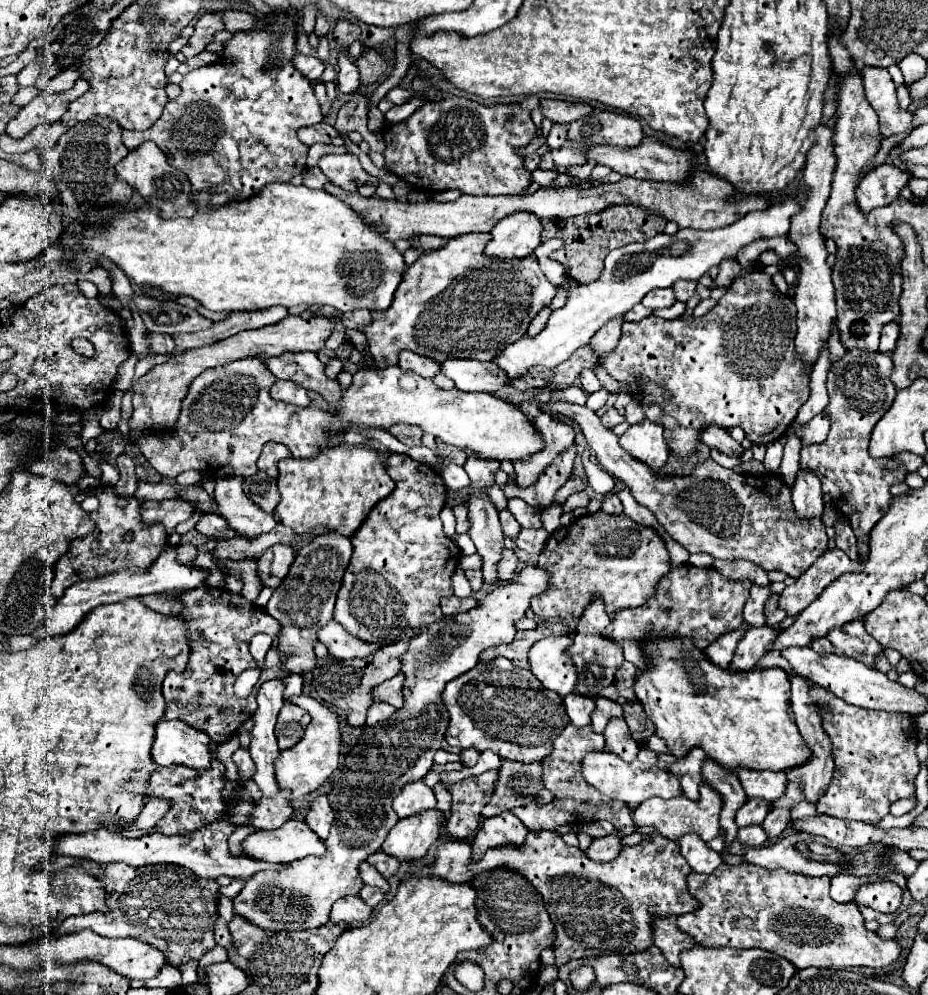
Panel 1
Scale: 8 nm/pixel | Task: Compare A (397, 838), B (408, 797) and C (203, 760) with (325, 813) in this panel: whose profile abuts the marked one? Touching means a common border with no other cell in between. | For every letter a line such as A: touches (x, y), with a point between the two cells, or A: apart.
A: apart
B: apart
C: apart

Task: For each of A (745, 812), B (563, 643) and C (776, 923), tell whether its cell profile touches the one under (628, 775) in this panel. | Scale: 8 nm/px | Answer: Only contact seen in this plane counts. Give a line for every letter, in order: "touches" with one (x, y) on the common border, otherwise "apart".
A: apart
B: apart
C: apart

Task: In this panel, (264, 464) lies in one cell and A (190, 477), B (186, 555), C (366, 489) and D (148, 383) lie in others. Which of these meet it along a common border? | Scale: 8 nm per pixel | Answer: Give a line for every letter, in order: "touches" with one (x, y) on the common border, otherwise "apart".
A: apart
B: apart
C: touches (277, 465)
D: apart

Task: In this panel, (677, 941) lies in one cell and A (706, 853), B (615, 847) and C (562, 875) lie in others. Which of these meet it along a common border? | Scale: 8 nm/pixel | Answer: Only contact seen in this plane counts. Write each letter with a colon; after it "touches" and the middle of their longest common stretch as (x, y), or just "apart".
A: apart
B: apart
C: touches (652, 920)

